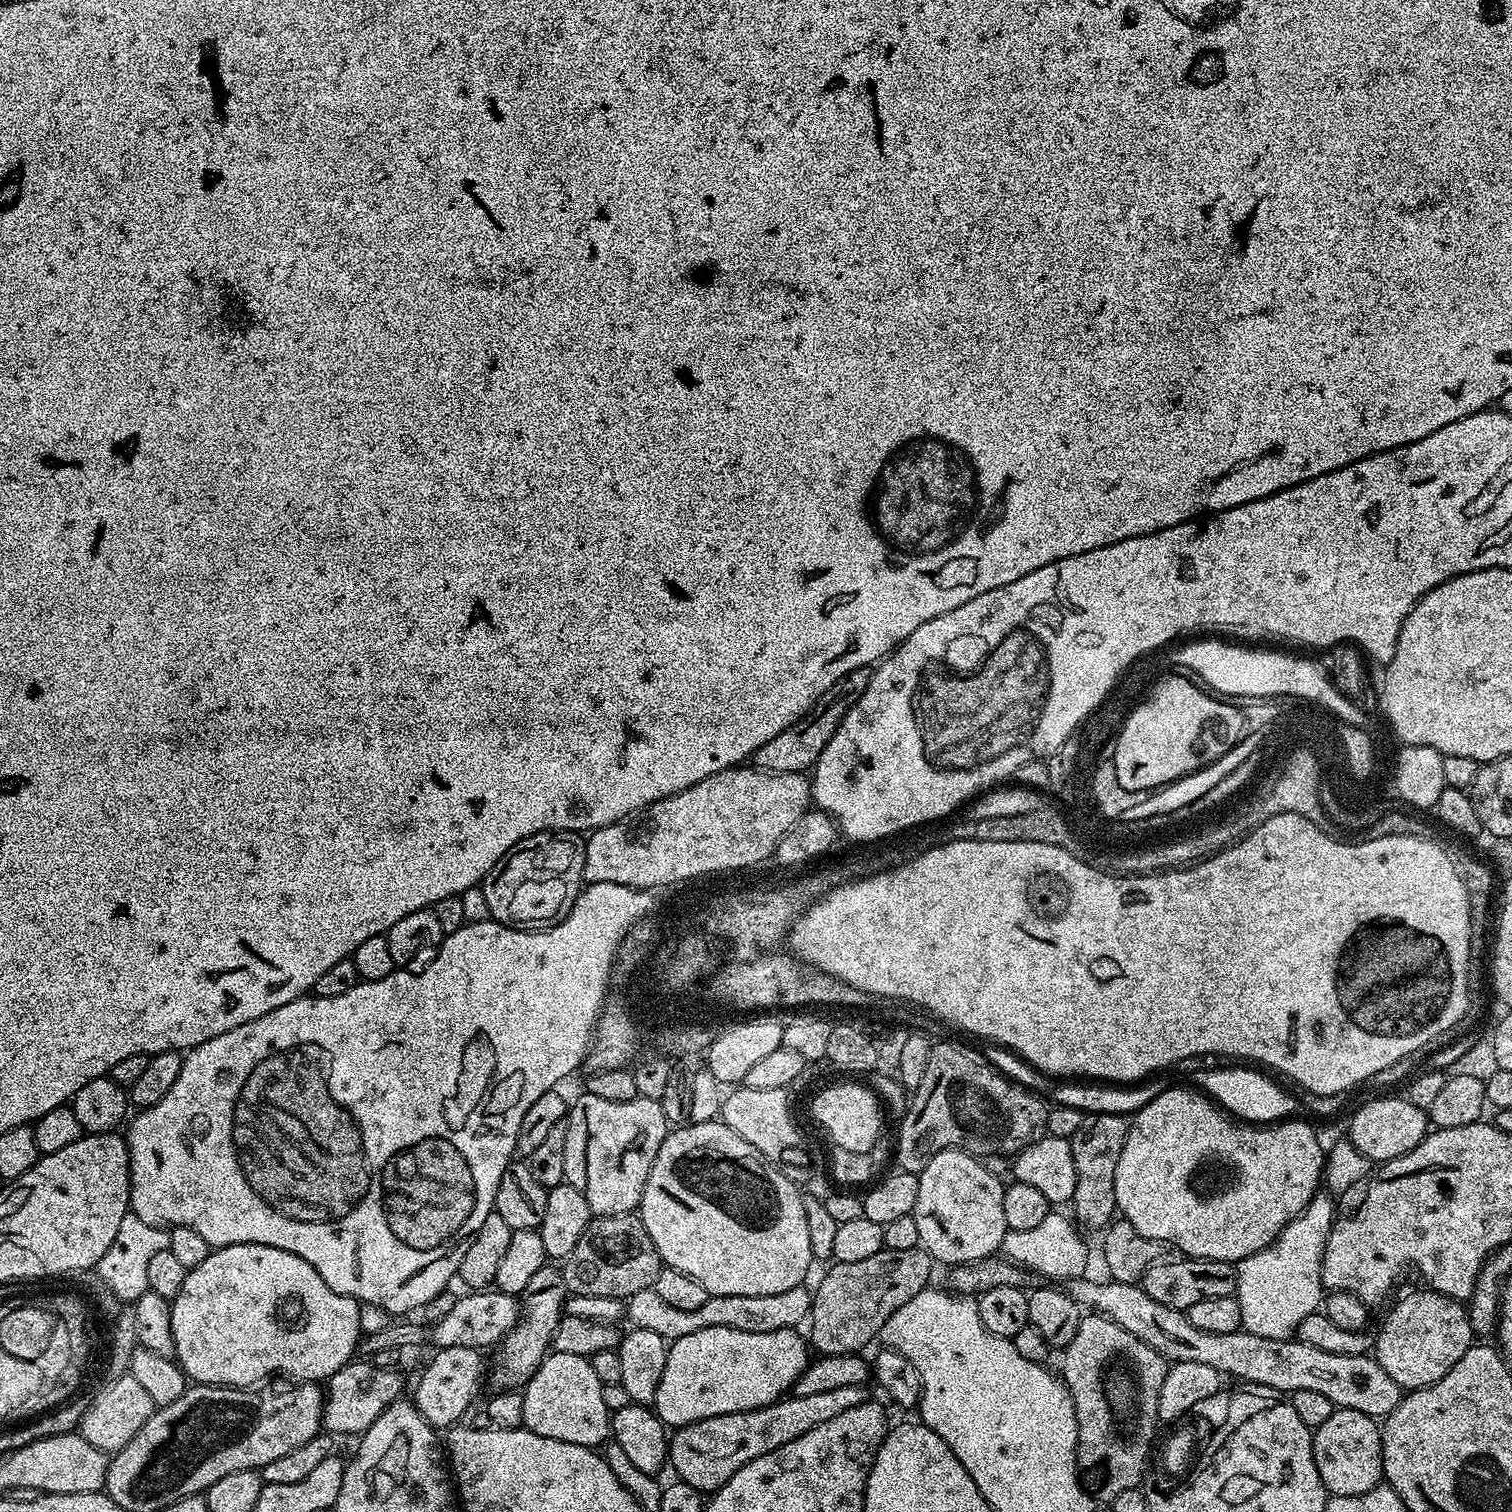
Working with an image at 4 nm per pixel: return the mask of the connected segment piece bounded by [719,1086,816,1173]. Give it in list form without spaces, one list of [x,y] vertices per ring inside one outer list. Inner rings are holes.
[[[736,1086],[729,1092],[732,1093],[729,1096],[727,1093],[720,1105],[719,1119],[726,1126],[730,1126],[734,1134],[746,1138],[746,1142],[750,1142],[750,1146],[754,1146],[754,1150],[758,1150],[766,1159],[785,1169],[793,1168],[788,1169],[793,1173],[808,1172],[815,1166],[812,1148],[808,1145],[803,1130],[796,1125],[796,1120],[792,1117],[792,1104],[788,1101],[789,1089],[750,1090]]]

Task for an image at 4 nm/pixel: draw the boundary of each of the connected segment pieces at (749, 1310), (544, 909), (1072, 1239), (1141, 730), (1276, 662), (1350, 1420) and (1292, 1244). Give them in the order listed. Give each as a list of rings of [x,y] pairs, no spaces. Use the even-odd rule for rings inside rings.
[[[801,1286],[782,1290],[782,1294],[726,1294],[725,1296],[709,1296],[698,1310],[677,1310],[669,1306],[655,1287],[641,1290],[626,1300],[626,1320],[632,1328],[651,1330],[666,1341],[686,1338],[686,1334],[694,1334],[694,1330],[706,1330],[710,1326],[726,1326],[734,1330],[746,1330],[750,1334],[766,1334],[783,1328],[795,1329],[809,1319],[812,1311],[812,1292]]]
[[[539,832],[519,840],[483,878],[491,919],[525,930],[551,928],[566,919],[586,884],[585,843],[579,832]]]
[[[1049,1211],[1048,1216],[1042,1218],[1042,1223],[1031,1230],[1008,1230],[1000,1244],[1003,1259],[1012,1261],[1029,1274],[1037,1272],[1046,1276],[1050,1282],[1067,1282],[1083,1277],[1088,1268],[1088,1248],[1080,1237],[1081,1229],[1060,1212],[1063,1211]]]
[[[1184,676],[1166,677],[1153,690],[1152,697],[1142,700],[1138,713],[1129,711],[1125,715],[1120,734],[1115,737],[1112,760],[1114,766],[1120,767],[1120,782],[1128,784],[1128,788],[1160,784],[1160,780],[1168,780],[1168,776],[1188,772],[1188,768],[1212,760],[1216,752],[1224,752],[1224,748],[1236,740],[1240,719],[1245,713]]]
[[[1196,638],[1193,644],[1178,649],[1173,654],[1172,660],[1184,668],[1189,668],[1189,670],[1184,670],[1187,670],[1197,681],[1203,682],[1213,693],[1219,694],[1221,697],[1311,696],[1311,698],[1323,701],[1328,707],[1335,709],[1340,716],[1347,717],[1354,727],[1364,728],[1367,725],[1369,713],[1365,709],[1351,704],[1332,685],[1332,677],[1328,675],[1328,669],[1323,663],[1315,664],[1312,660],[1303,660],[1302,657],[1291,656],[1288,652],[1267,652],[1264,648],[1267,647],[1245,646],[1240,642],[1225,642],[1220,638]]]
[[[1336,1408],[1322,1426],[1314,1429],[1312,1449],[1318,1478],[1322,1478],[1325,1490],[1332,1496],[1357,1496],[1381,1487],[1384,1467],[1380,1424],[1373,1417],[1358,1410]]]
[[[1317,1191],[1270,1247],[1258,1250],[1236,1264],[1234,1295],[1242,1310],[1243,1331],[1262,1338],[1287,1340],[1295,1333],[1302,1318],[1321,1307],[1326,1296],[1325,1286],[1320,1281],[1324,1244],[1330,1238],[1337,1215],[1331,1199],[1333,1197],[1327,1191]]]

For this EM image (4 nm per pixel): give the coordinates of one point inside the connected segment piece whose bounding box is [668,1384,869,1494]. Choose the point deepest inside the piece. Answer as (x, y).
(706, 1454)

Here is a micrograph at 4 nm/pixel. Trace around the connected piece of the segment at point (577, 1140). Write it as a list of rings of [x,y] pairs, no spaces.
[[[581,1094],[571,1101],[566,1119],[565,1181],[583,1194],[597,1217],[635,1213],[654,1158],[670,1131],[660,1102],[645,1096],[630,1102],[606,1102],[606,1098]]]

